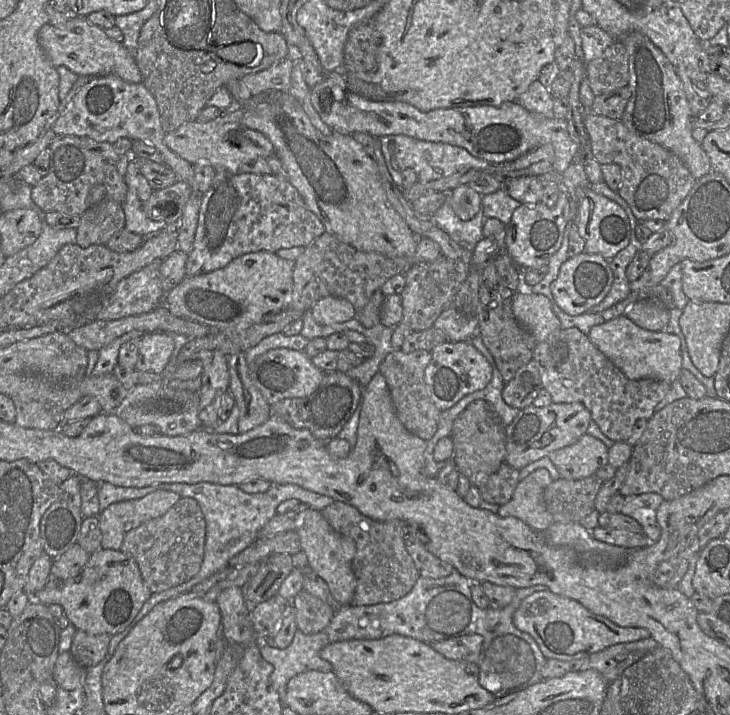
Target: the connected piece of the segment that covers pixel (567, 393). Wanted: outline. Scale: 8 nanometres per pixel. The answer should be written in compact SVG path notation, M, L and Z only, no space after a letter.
M578 328L560 329L549 335L544 341L537 342L532 350L533 360L538 363L542 387L552 398L553 403L582 403L591 413L602 433L614 442L625 442L632 434L638 420L649 420L654 408L669 392L671 384L655 380L629 380L624 374L583 334Z

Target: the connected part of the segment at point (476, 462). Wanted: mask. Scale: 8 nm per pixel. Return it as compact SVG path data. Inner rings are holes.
M476 400L455 419L452 434L449 436L454 444L454 460L459 471L474 486L479 486L496 472L506 458L506 427L499 415L485 400Z

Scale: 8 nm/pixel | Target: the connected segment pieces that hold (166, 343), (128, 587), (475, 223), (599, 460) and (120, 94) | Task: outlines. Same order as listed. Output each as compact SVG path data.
M165 332L144 334L140 340L136 369L162 374L175 349L175 340Z
M99 548L90 554L89 560L77 575L66 580L51 580L51 575L46 585L32 596L33 600L51 605L58 604L63 607L69 621L78 630L88 634L115 635L123 631L135 618L144 602L150 597L151 591L144 583L136 561L120 550Z
M446 193L446 200L431 218L433 224L445 231L459 245L473 251L483 239L483 224L486 220L482 207L474 218L461 220L452 209L452 193Z
M584 434L571 445L548 456L562 478L580 479L595 475L608 464L608 448L599 439Z
M106 75L91 78L73 98L67 103L64 110L59 114L53 124L53 131L56 135L89 137L98 142L108 142L114 144L120 138L128 138L132 141L141 140L153 145L161 154L163 164L169 167L176 175L178 181L185 182L191 188L191 194L184 207L182 217L178 227L178 249L189 255L192 249L193 240L198 223L198 215L202 194L196 189L194 179L193 165L179 157L175 152L169 149L164 143L164 135L160 123L160 114L157 102L151 92L141 83L130 83L122 80L117 75Z

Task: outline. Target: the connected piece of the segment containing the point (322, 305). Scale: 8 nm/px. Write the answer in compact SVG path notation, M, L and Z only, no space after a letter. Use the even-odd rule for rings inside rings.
M334 296L318 300L310 308L310 312L321 325L346 322L356 316L354 306L347 299Z

